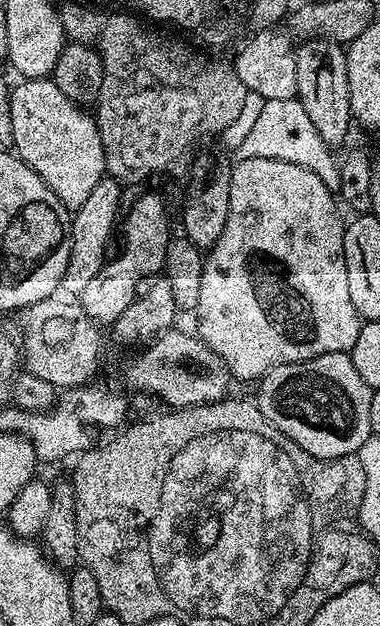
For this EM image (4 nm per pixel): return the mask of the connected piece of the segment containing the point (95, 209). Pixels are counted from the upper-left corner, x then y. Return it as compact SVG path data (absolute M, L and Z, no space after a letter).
M108 176L101 178L99 184L95 184L91 196L87 196L87 201L80 208L72 211L69 227L71 256L67 264L67 272L60 284L60 289L66 290L66 292L64 291L66 295L80 296L83 288L98 275L99 270L106 264L107 254L105 254L105 249L109 246L109 237L113 234L113 225L118 225L119 215L123 210L123 206L121 208L121 190L123 190L122 183L118 182L116 178Z

